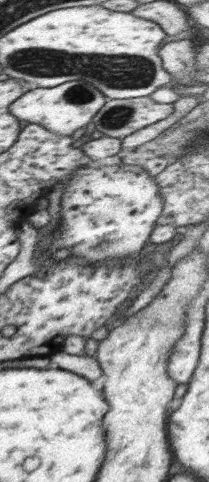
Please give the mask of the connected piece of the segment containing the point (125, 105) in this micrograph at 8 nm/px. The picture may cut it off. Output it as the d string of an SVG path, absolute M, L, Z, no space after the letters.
M151 96L109 100L94 116L95 129L105 136L123 139L173 113L173 104L161 104Z

